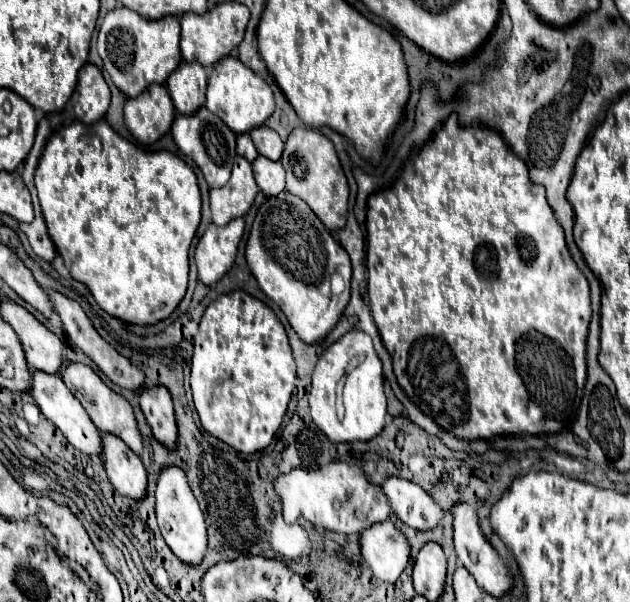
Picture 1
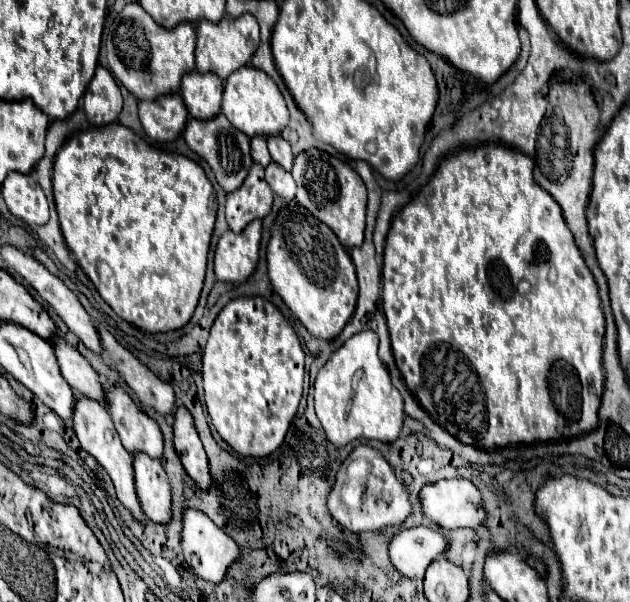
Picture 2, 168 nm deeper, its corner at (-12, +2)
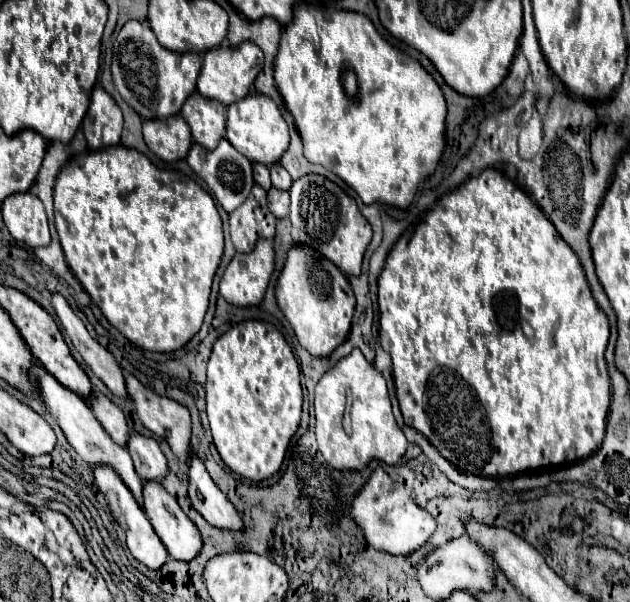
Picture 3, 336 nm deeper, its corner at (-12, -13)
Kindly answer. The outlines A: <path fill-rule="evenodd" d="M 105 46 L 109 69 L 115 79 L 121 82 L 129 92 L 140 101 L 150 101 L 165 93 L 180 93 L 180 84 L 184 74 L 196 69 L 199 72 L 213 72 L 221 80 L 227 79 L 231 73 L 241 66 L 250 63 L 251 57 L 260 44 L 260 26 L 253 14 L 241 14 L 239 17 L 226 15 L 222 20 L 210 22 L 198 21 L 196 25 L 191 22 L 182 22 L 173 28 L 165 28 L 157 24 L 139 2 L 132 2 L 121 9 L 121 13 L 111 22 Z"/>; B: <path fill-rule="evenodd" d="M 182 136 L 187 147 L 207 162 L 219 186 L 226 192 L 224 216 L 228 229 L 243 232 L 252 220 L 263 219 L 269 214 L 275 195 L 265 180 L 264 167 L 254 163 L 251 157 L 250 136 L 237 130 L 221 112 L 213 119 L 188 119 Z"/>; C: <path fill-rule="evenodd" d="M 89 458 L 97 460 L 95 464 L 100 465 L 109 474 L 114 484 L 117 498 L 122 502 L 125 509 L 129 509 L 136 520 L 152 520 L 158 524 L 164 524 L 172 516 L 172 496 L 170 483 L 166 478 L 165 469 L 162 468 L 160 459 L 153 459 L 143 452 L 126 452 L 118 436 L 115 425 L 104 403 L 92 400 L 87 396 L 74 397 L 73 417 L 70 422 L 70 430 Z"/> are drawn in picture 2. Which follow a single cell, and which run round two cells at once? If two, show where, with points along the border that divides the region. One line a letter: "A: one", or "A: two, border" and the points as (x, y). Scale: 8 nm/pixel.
A: two, border (196, 25), (193, 53), (194, 66), (196, 68)
B: two, border (253, 162), (244, 180), (234, 190), (226, 193)
C: two, border (131, 454), (134, 490), (138, 504), (146, 518)

